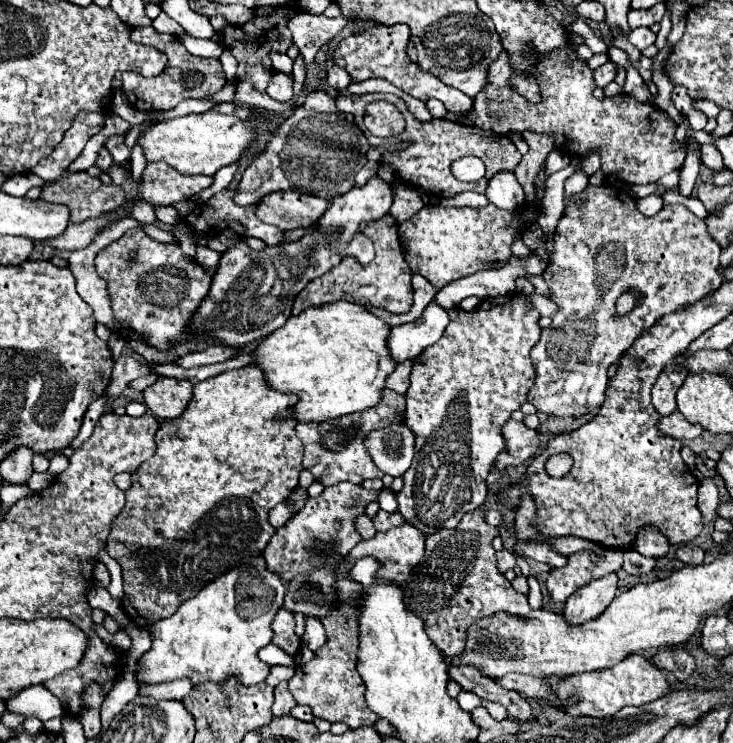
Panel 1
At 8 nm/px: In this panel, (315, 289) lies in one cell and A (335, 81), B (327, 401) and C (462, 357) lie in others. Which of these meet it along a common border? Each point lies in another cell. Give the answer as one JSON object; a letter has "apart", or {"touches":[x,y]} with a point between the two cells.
{"A":"apart","B":{"touches":[329,303]},"C":"apart"}

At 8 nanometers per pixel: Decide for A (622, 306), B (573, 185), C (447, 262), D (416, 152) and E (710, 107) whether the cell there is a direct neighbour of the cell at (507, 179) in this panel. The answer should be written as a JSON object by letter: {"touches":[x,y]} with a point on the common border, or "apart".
{"A":"apart","B":"apart","C":{"touches":[503,209]},"D":{"touches":[494,175]},"E":"apart"}

